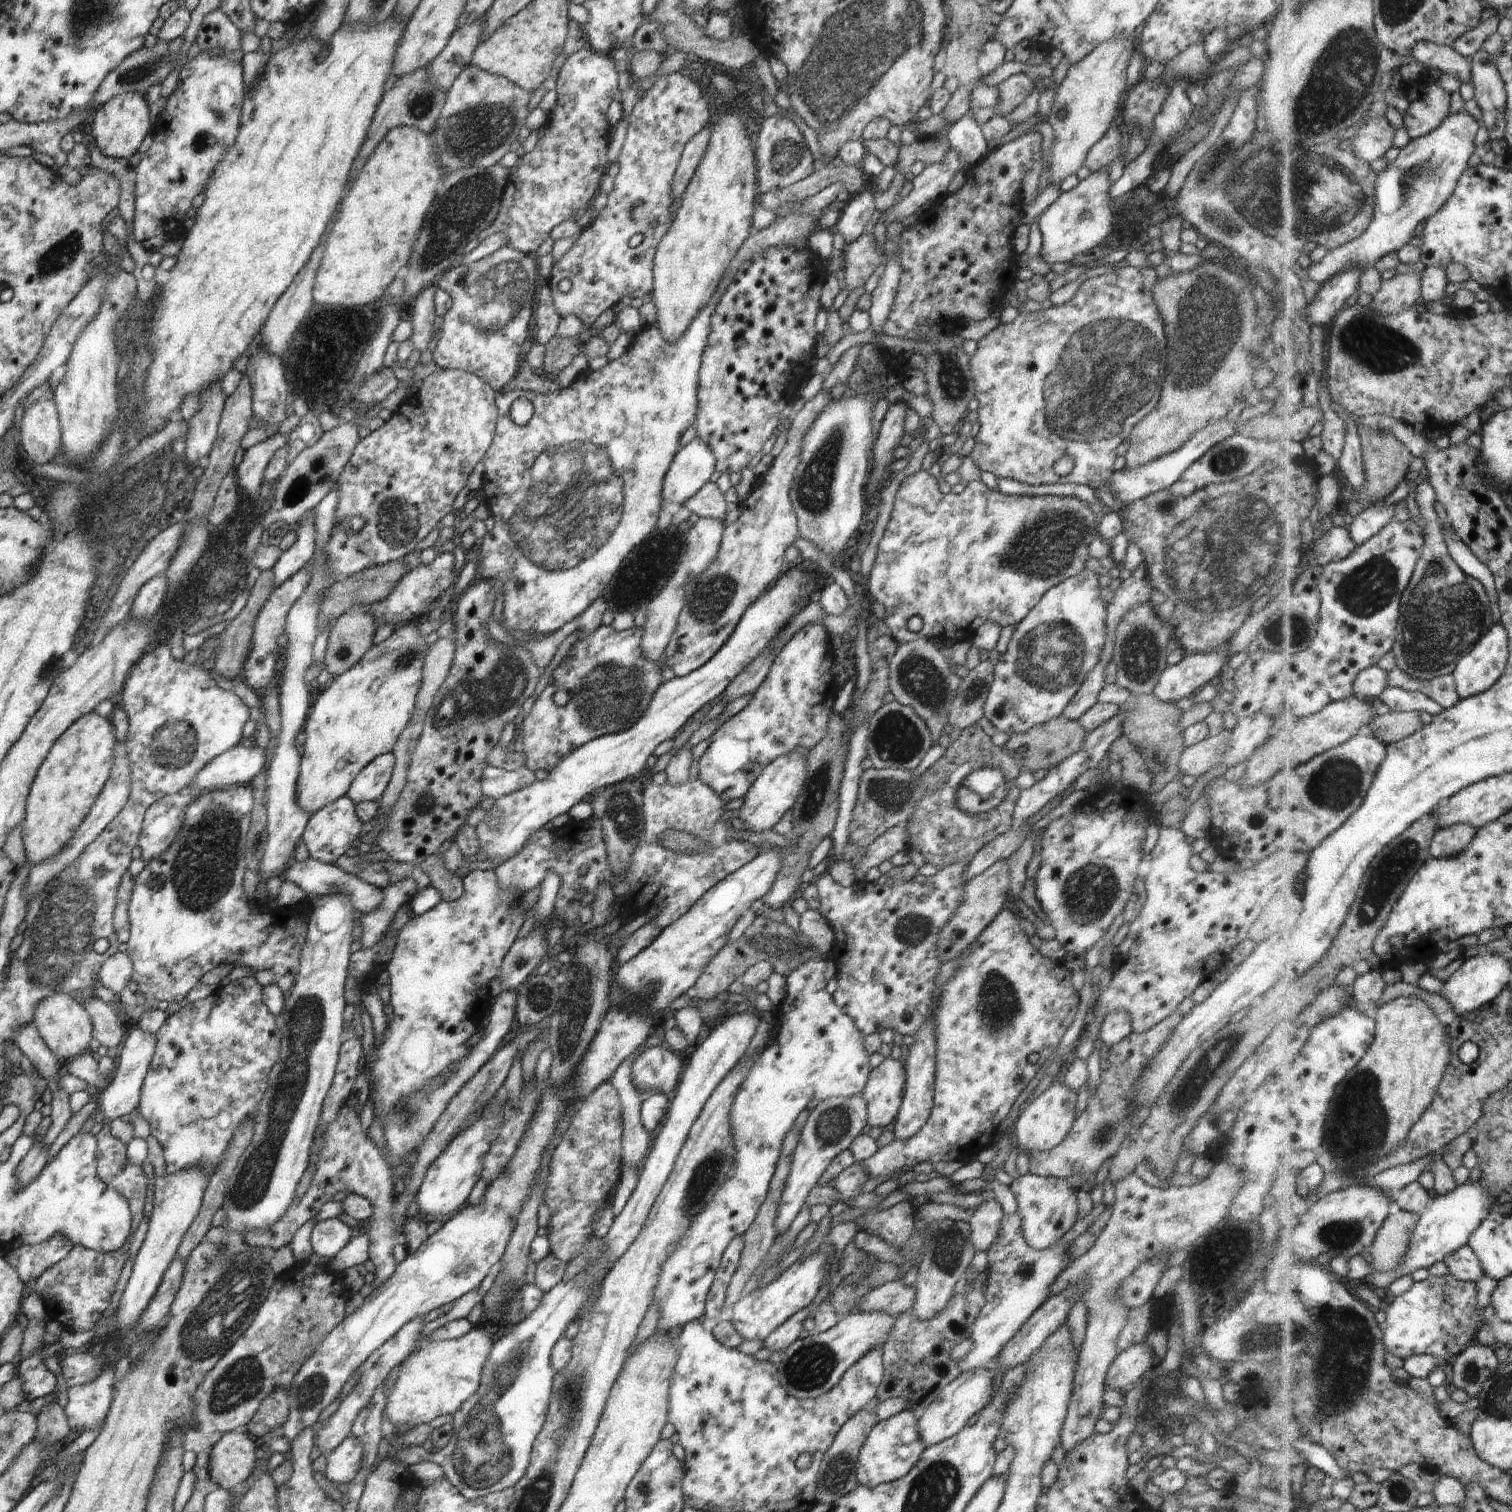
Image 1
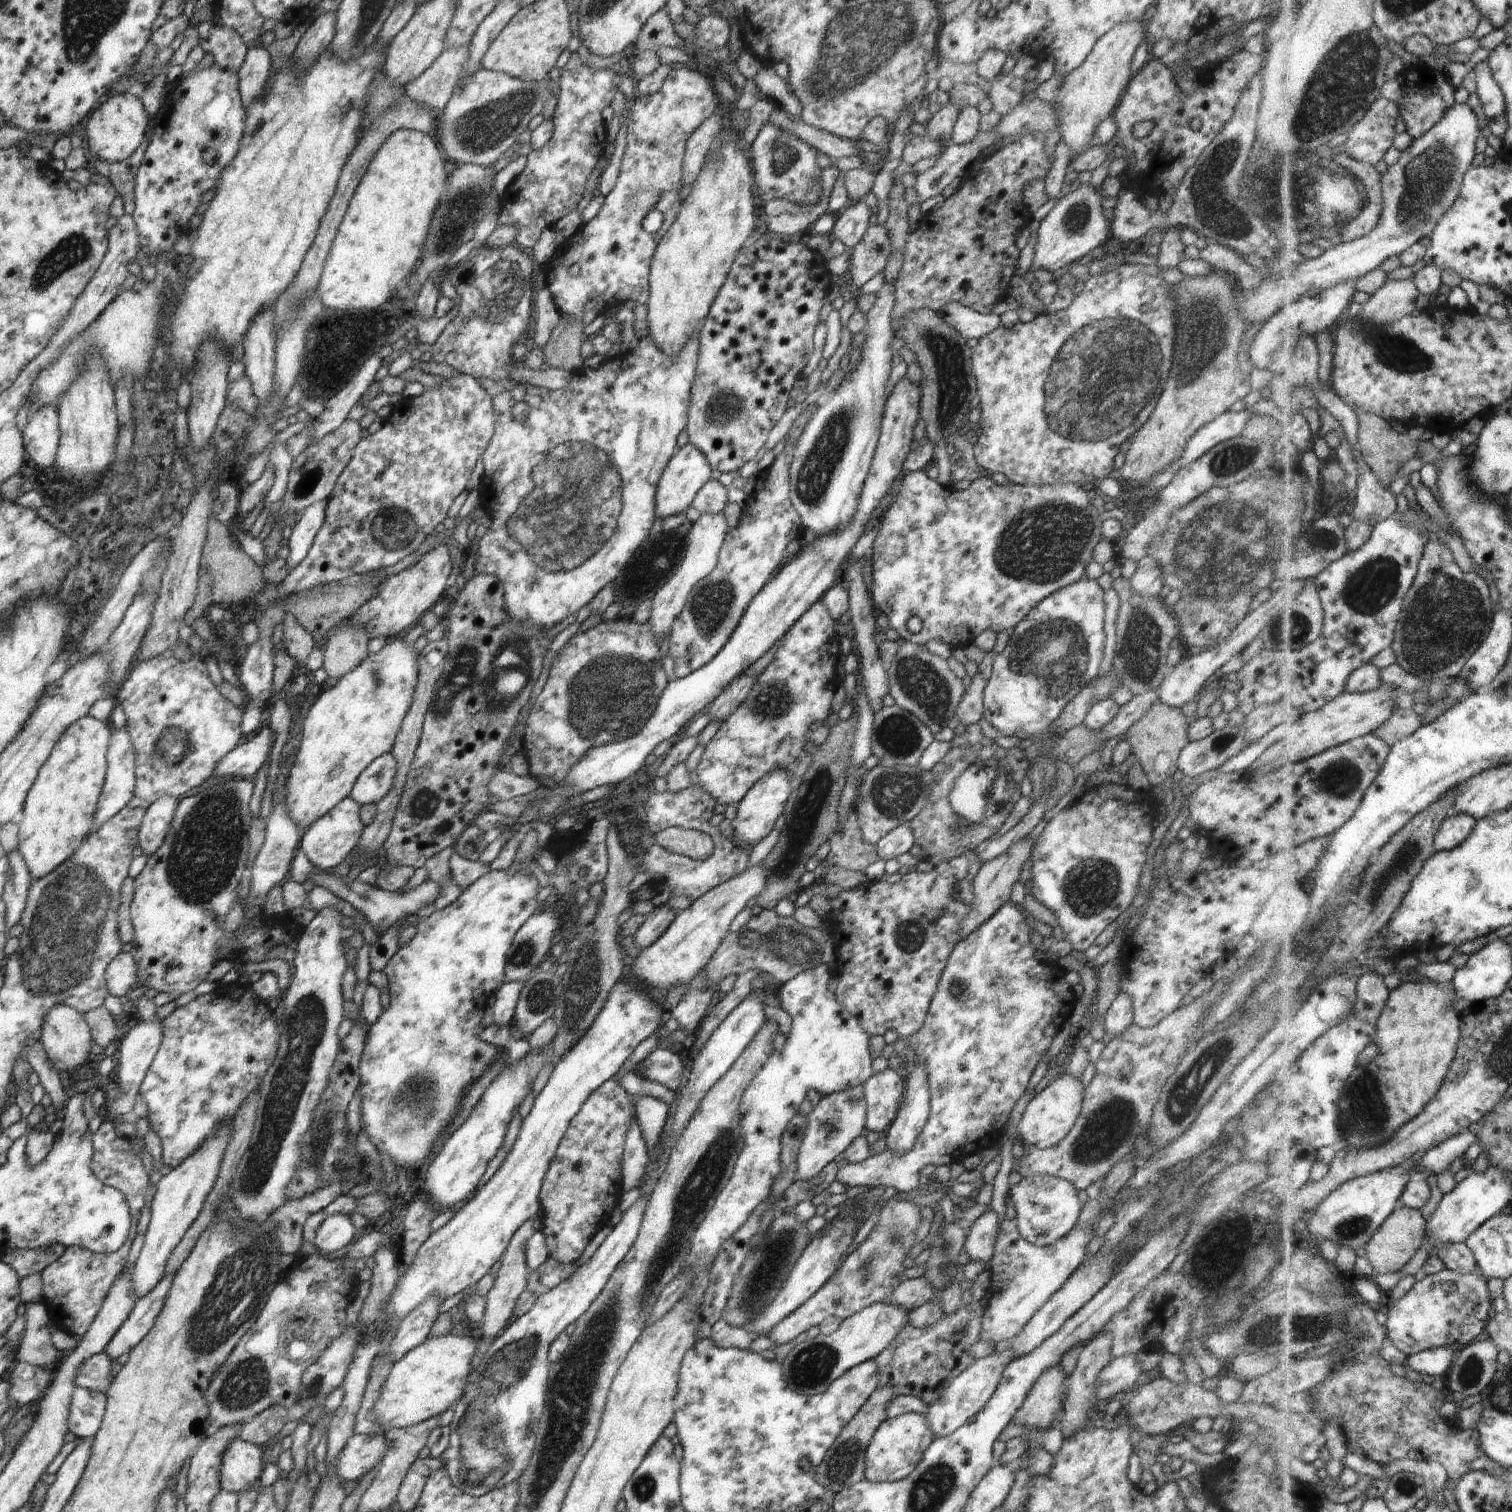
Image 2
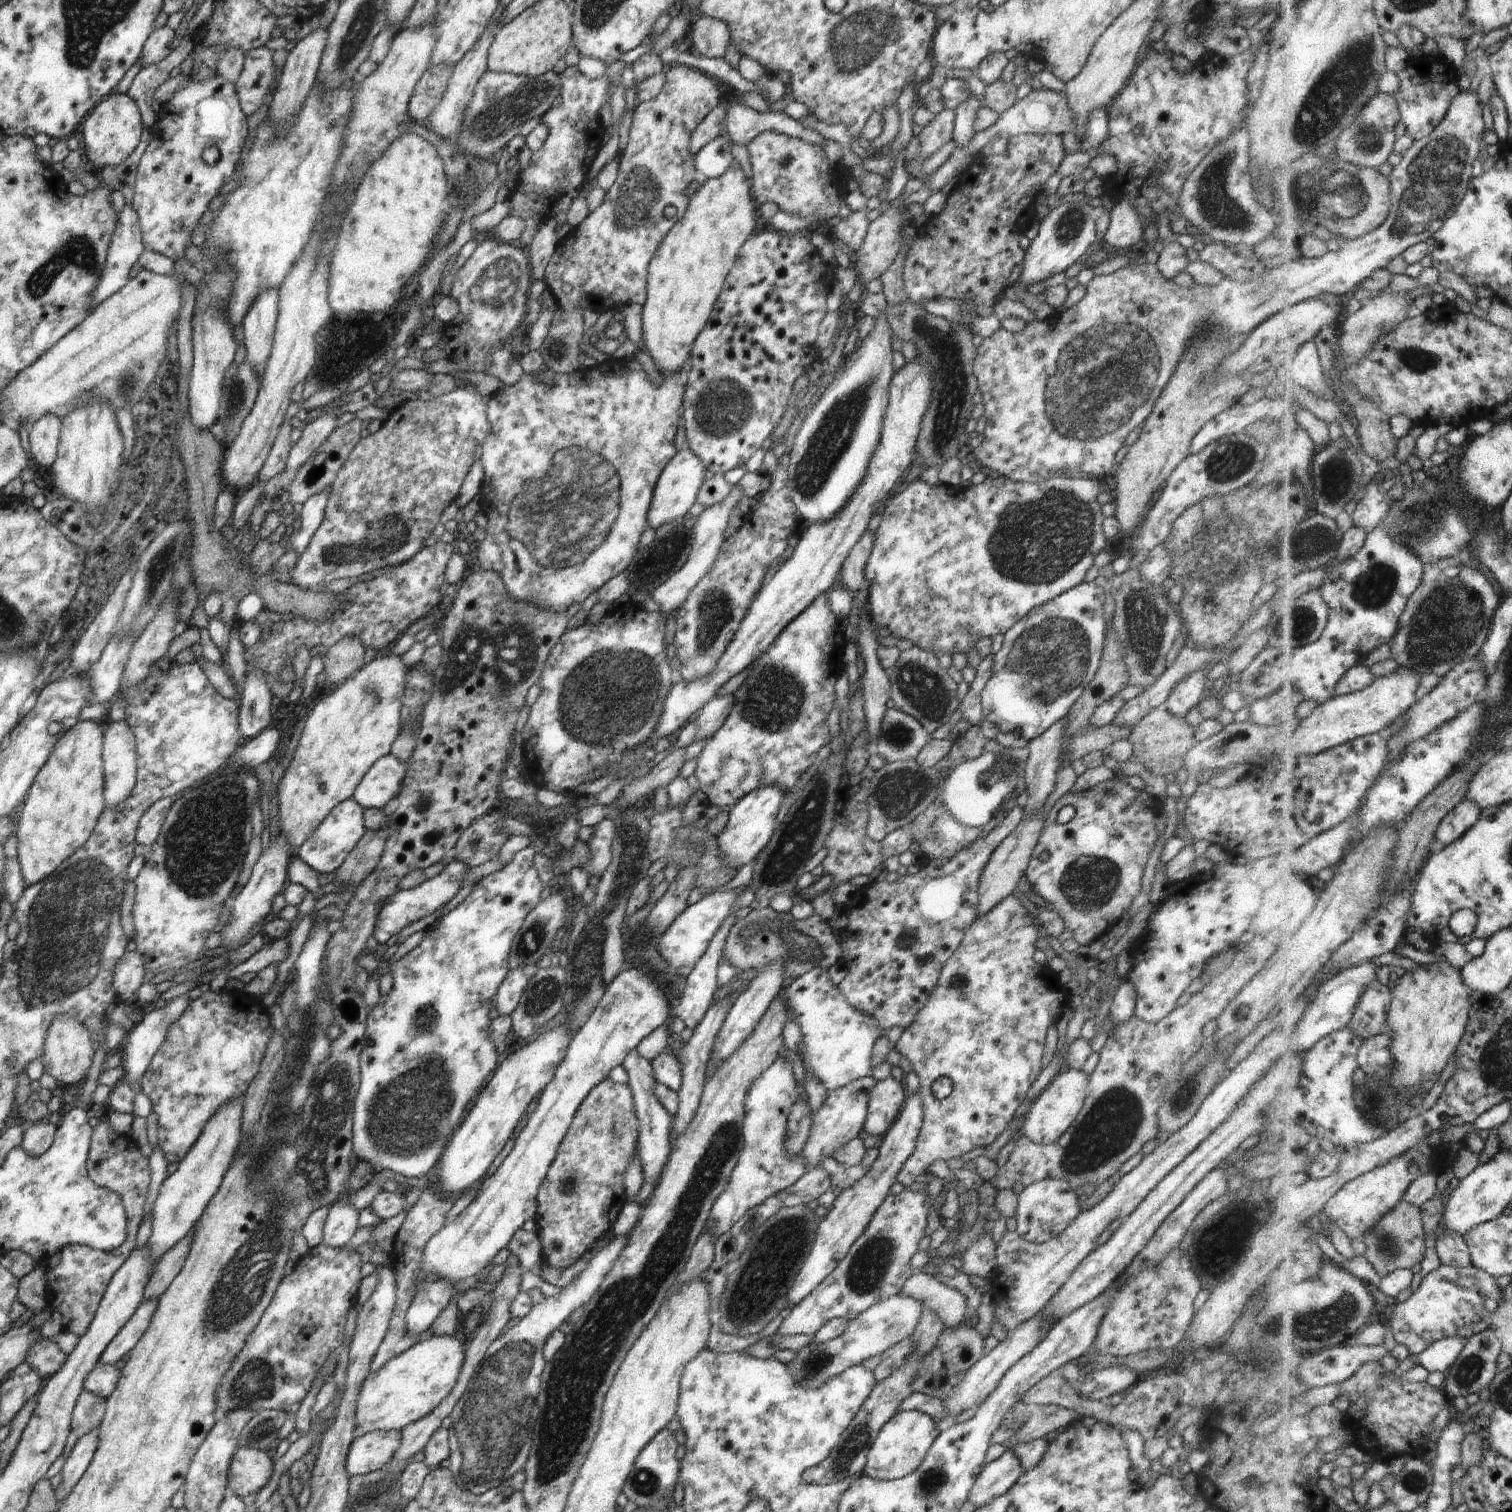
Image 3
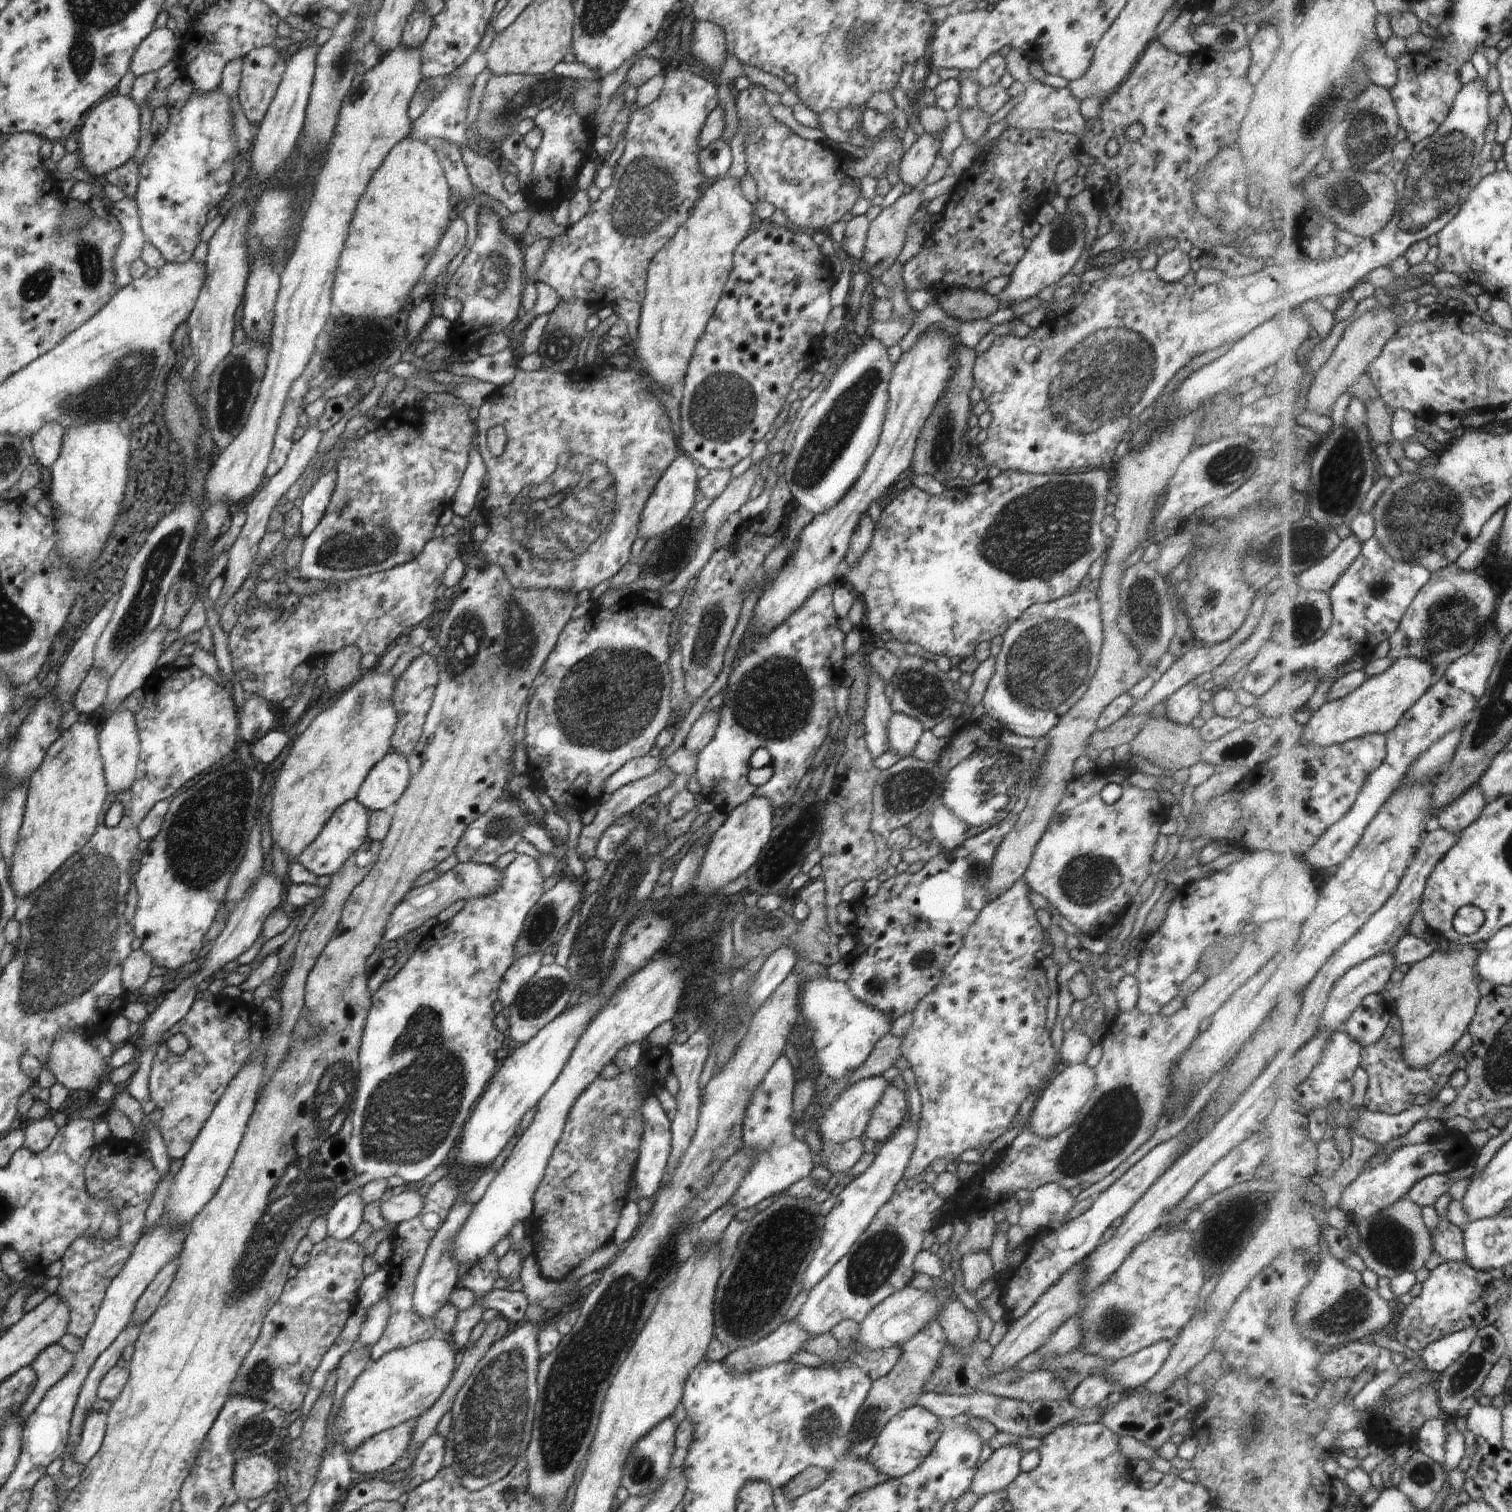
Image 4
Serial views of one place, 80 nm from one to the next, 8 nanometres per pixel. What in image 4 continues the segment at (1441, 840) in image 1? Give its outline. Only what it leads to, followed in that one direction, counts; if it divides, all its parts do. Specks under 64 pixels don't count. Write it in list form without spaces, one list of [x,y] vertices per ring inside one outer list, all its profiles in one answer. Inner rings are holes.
[[[1477,783],[1468,792],[1464,792],[1464,796],[1460,796],[1448,808],[1442,810],[1442,814],[1438,817],[1439,823],[1446,830],[1463,832],[1482,817],[1489,803],[1490,800]]]

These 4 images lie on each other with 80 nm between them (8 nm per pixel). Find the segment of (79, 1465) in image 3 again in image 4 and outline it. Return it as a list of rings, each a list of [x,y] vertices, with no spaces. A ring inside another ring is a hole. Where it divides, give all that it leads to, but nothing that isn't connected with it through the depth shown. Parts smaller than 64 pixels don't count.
[[[92,1410],[87,1415],[80,1442],[78,1442],[72,1456],[74,1462],[85,1465],[86,1468],[88,1462],[98,1454],[106,1433],[106,1418],[108,1418],[108,1414],[104,1410]]]

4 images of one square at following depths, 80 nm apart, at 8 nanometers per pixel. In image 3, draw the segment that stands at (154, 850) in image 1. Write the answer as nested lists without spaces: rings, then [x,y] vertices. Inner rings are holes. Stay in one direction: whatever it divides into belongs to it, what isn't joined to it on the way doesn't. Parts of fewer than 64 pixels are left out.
[[[165,797],[157,802],[154,802],[146,814],[142,816],[142,819],[139,822],[138,829],[135,833],[136,842],[139,845],[152,846],[158,836],[160,836],[160,830],[166,822],[166,816],[168,810],[173,806],[175,798]]]

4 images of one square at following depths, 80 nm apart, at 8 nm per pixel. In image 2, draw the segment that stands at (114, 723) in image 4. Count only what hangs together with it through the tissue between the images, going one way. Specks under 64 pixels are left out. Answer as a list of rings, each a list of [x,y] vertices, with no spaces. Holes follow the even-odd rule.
[[[113,729],[106,759],[108,768],[105,784],[96,804],[92,830],[88,834],[94,834],[96,828],[116,816],[134,795],[136,764],[132,740],[126,730]]]

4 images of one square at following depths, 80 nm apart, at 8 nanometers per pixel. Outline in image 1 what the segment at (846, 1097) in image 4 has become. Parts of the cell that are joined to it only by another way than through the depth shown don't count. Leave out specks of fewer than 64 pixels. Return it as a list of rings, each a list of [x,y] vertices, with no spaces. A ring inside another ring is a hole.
[[[863,1093],[850,1098],[830,1097],[822,1100],[810,1114],[801,1131],[798,1144],[794,1150],[792,1168],[786,1180],[786,1188],[780,1196],[776,1210],[776,1234],[784,1234],[790,1228],[794,1218],[802,1208],[810,1190],[818,1184],[824,1172],[836,1156],[849,1149],[853,1140],[867,1127],[867,1104]]]

